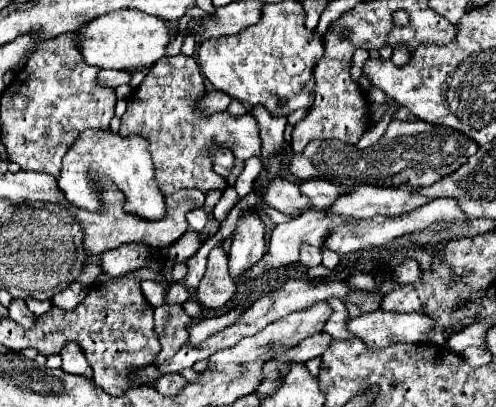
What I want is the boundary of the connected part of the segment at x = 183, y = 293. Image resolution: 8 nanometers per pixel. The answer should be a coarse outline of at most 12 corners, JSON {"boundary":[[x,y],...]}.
{"boundary":[[173,283],[165,303],[181,305],[189,297],[183,283]]}

